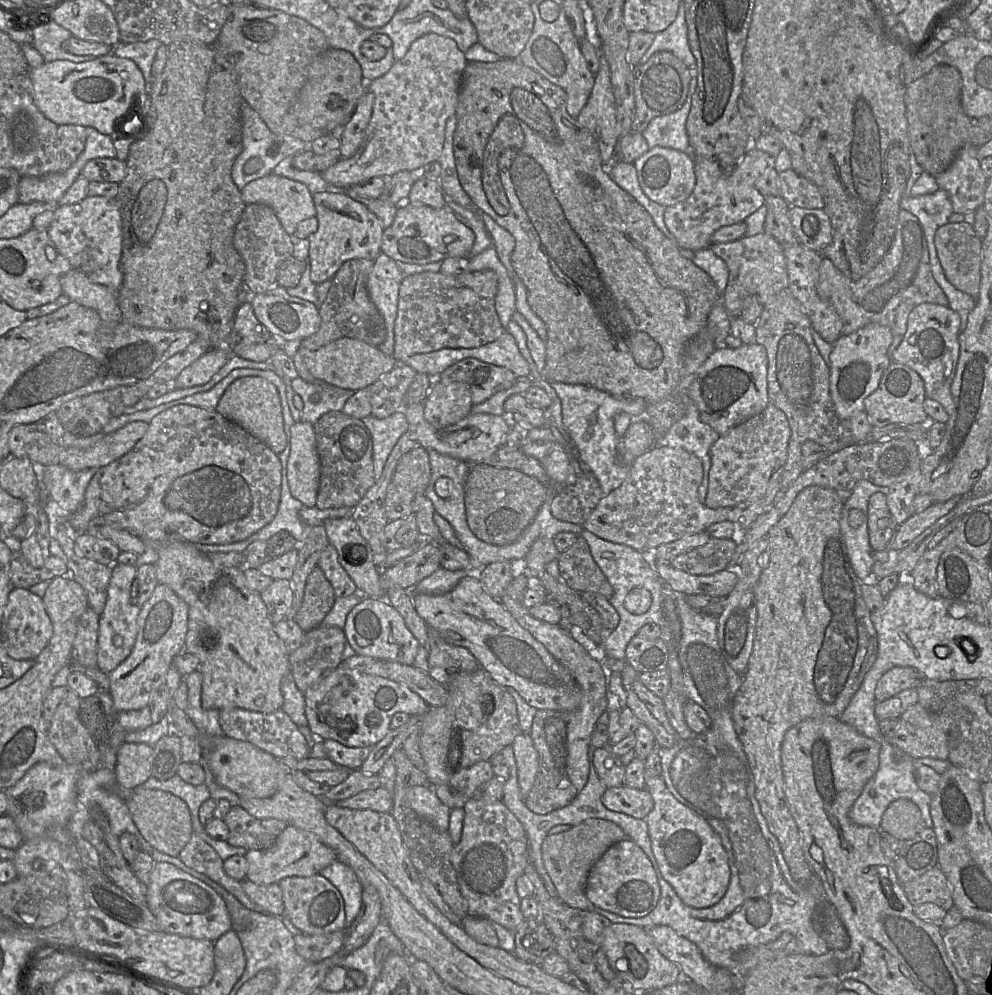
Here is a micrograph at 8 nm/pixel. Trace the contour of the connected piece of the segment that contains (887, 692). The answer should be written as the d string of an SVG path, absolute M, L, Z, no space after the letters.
M896 666L885 672L875 688L876 702L889 699L899 692L917 687L925 676L910 666Z

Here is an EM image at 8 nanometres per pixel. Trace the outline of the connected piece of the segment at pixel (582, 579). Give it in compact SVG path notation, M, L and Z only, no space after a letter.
M582 536L568 550L560 553L558 565L561 577L573 590L598 593L609 600L612 598L613 587L594 561Z

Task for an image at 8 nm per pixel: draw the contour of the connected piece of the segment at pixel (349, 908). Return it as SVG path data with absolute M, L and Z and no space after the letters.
M336 860L318 874L329 880L339 891L344 903L345 922L348 927L361 907L362 885L355 872L343 862Z

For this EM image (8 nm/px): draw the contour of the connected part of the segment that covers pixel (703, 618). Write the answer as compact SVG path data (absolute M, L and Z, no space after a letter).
M675 592L675 601L677 606L677 612L679 614L681 624L682 624L682 634L679 641L679 661L682 666L683 671L683 679L684 679L684 685L686 688L686 696L688 698L688 701L694 701L696 704L698 704L700 707L702 707L707 714L709 715L711 719L711 725L710 727L703 733L695 734L690 739L681 739L679 738L675 745L671 748L661 748L660 749L660 757L661 757L661 764L662 764L662 778L665 781L665 784L669 791L673 794L673 796L682 804L690 808L693 812L695 812L697 815L702 817L712 828L713 830L719 835L722 845L727 853L728 856L728 863L731 871L731 877L728 889L724 896L721 898L721 900L714 904L713 906L706 907L706 908L693 908L691 906L686 905L676 894L673 887L662 877L660 869L658 865L652 865L660 885L660 899L656 905L656 907L646 916L640 917L640 918L630 918L630 917L623 917L617 914L616 921L610 921L611 923L626 923L626 924L633 924L637 926L641 926L644 928L651 928L655 926L670 926L672 929L674 929L679 935L683 936L684 938L692 941L695 943L698 948L700 949L703 957L712 965L716 967L723 967L728 970L732 970L737 965L737 954L743 950L746 947L752 947L752 946L758 946L762 944L769 943L771 941L776 940L781 934L784 932L791 933L795 936L797 941L801 944L801 951L803 954L812 954L812 955L823 955L825 954L829 948L826 944L826 942L817 934L817 932L814 930L812 926L811 921L811 915L813 913L814 908L816 905L827 899L826 892L823 886L822 881L820 878L814 873L812 877L808 880L806 884L799 884L797 881L795 881L789 871L789 868L787 866L787 863L784 859L782 850L780 848L779 842L776 839L776 837L770 832L767 822L765 818L763 817L760 806L758 804L758 801L755 798L755 786L753 782L753 777L749 768L749 764L746 758L746 755L744 753L743 747L741 742L739 741L734 725L732 720L732 704L733 699L739 690L744 674L739 674L733 668L728 664L727 660L725 659L722 650L720 648L719 642L718 642L718 616L713 616L706 614L702 611L698 611L690 607L690 605L686 601L686 594Z

